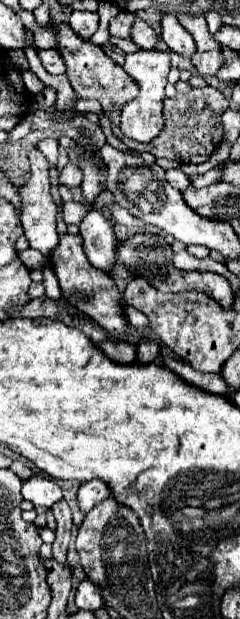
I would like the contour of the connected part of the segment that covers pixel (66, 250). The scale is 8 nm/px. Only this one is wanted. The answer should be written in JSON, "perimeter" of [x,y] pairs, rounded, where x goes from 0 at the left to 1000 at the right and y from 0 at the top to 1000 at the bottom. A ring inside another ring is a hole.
{"perimeter":[[[250,378],[250,391],[242,397],[217,404],[208,410],[208,423],[217,423],[217,436],[250,456],[258,465],[258,478],[317,494],[325,501],[342,501],[358,511],[375,511],[392,520],[408,520],[433,533],[458,536],[458,543],[500,543],[525,530],[525,514],[517,504],[500,498],[500,472],[475,459],[475,452],[433,439],[433,436],[400,436],[350,404],[342,404],[342,384],[325,384],[325,378]]]}

